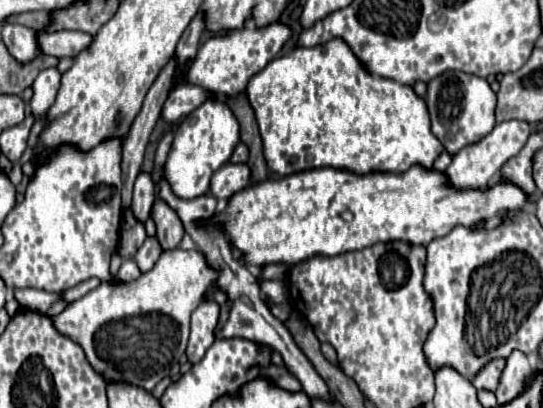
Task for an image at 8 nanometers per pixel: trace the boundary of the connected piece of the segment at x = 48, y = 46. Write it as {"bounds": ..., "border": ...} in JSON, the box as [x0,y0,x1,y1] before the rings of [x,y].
{"bounds":[39,32,91,58],"border":[[[53,32],[53,34],[39,34],[39,44],[43,54],[55,56],[55,58],[75,58],[81,50],[87,50],[91,46],[91,36],[85,32]]]}

